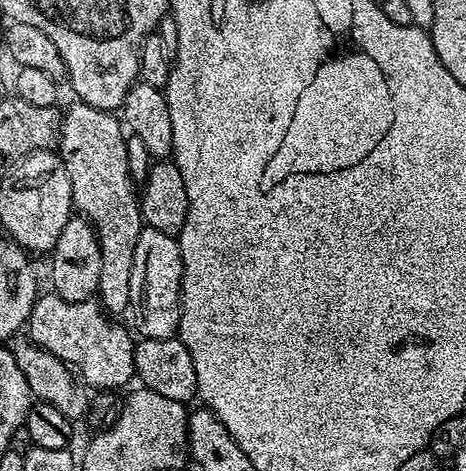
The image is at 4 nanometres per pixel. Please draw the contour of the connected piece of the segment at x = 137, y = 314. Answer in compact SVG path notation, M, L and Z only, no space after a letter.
M145 227L134 248L133 272L130 280L131 322L141 338L163 339L174 336L180 323L183 260L178 240L155 228Z

